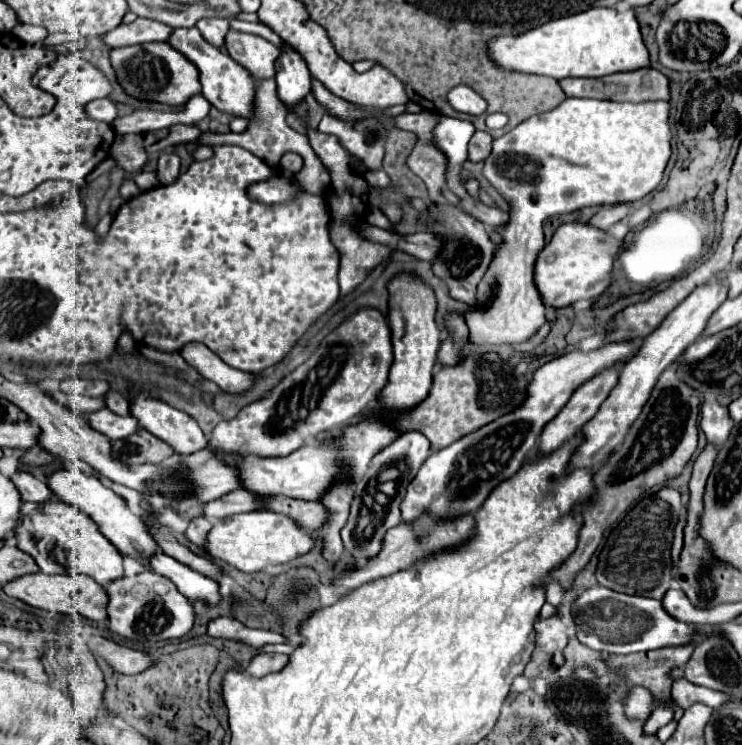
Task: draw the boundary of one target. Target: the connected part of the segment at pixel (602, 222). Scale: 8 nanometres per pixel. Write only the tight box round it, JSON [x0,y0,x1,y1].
[592,205,630,231]

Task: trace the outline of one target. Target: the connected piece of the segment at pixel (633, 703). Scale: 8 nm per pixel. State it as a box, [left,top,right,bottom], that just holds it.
[626,687,654,719]

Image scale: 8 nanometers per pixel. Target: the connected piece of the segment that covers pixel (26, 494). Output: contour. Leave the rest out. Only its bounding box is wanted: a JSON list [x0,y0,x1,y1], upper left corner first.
[10,471,52,503]

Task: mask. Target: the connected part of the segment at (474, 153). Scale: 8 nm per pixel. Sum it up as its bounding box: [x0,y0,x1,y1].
[468,131,492,161]

